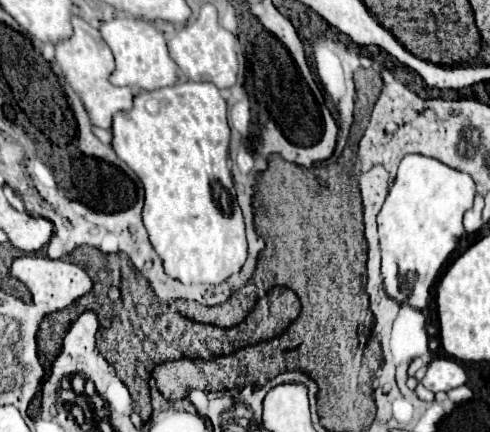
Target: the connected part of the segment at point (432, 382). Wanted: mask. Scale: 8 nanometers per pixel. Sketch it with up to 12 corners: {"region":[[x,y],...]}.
{"region":[[434,358],[422,378],[432,392],[466,382],[466,370],[452,358]]}

